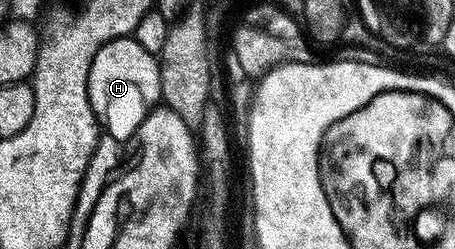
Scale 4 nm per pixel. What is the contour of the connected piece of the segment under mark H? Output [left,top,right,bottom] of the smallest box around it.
[88,35,161,143]

